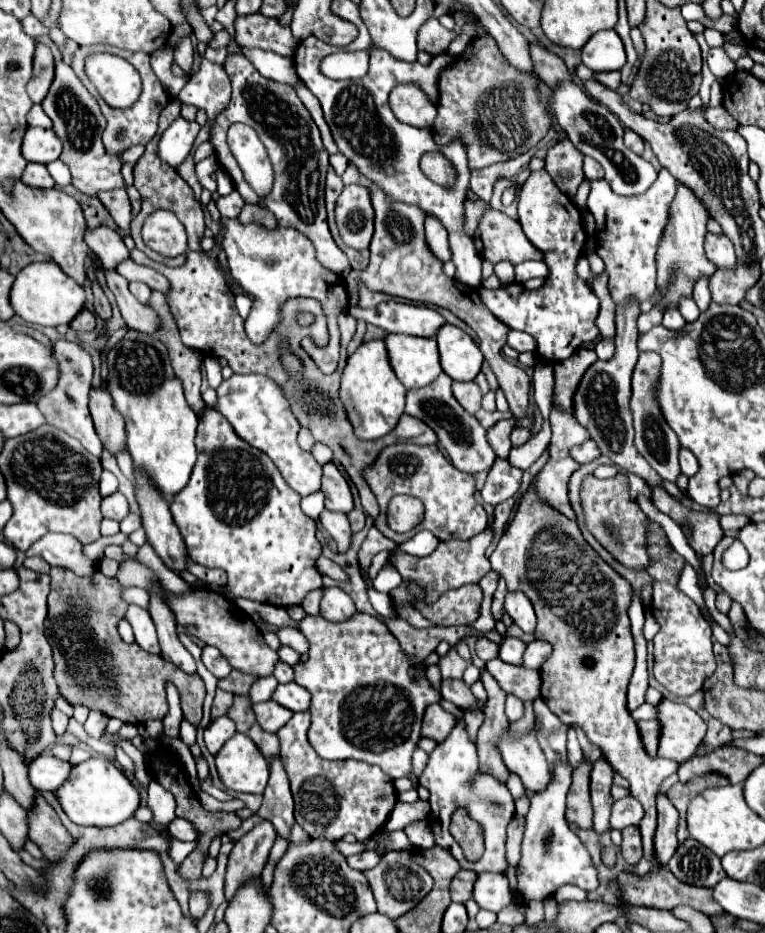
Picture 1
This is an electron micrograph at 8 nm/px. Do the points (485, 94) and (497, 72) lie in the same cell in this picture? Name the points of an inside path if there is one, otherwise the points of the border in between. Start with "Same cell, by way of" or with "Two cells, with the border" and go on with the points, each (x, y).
Same cell, by way of (489, 84)

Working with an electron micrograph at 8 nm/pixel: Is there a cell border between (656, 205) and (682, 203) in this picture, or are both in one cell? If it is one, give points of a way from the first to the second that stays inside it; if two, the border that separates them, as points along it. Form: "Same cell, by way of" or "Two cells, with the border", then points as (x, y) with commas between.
Two cells, with the border (657, 285), (657, 269), (655, 260), (657, 246), (659, 245), (665, 226), (667, 225), (669, 206), (672, 202), (672, 199), (675, 197), (677, 182)

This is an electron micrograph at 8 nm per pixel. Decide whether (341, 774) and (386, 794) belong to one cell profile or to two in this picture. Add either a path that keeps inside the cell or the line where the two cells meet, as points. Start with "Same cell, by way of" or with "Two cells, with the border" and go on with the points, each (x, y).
Same cell, by way of (367, 777)

